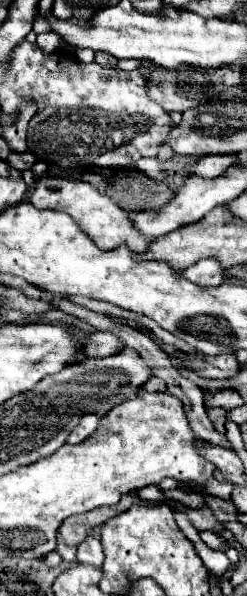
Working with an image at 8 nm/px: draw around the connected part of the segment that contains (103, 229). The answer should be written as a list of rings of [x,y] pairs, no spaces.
[[[42,176],[36,182],[34,192],[30,192],[28,200],[36,206],[36,208],[46,208],[46,210],[60,210],[70,214],[76,224],[96,242],[96,246],[100,250],[114,250],[122,244],[126,244],[132,252],[142,254],[144,250],[148,250],[150,246],[150,238],[144,238],[144,234],[140,234],[128,214],[116,204],[112,202],[112,198],[108,198],[106,194],[98,192],[92,184],[84,182],[84,180],[68,180],[68,178],[58,178],[58,176]]]

